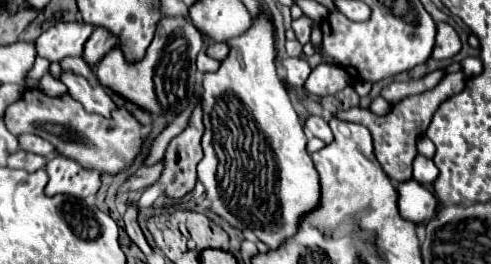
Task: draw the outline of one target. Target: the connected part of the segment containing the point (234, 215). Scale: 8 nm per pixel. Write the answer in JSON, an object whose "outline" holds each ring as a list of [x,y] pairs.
{"outline":[[[257,19],[253,27],[231,41],[229,57],[221,63],[219,71],[205,73],[203,77],[203,159],[197,165],[197,179],[205,187],[205,197],[211,203],[211,211],[225,219],[231,227],[239,231],[253,231],[259,241],[267,247],[279,247],[287,239],[297,233],[297,223],[301,223],[301,215],[315,211],[321,197],[319,173],[313,167],[313,161],[305,149],[307,137],[303,133],[303,125],[291,105],[291,99],[281,85],[281,79],[275,71],[275,41],[273,27],[269,21]]]}

